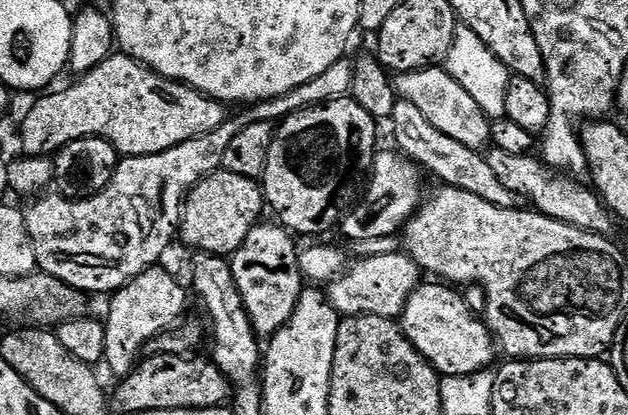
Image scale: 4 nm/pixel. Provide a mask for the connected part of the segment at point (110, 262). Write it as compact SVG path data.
M343 58L336 66L328 66L324 74L312 78L312 82L296 86L296 90L288 94L249 105L240 116L231 115L208 134L180 142L180 146L172 146L172 150L160 154L119 159L112 182L108 182L103 192L87 200L67 200L61 194L46 194L35 199L25 214L38 268L78 292L117 292L132 278L161 261L158 259L179 235L182 208L188 194L205 176L221 169L224 153L244 126L252 126L252 122L281 122L305 108L349 97L353 77L354 60Z

